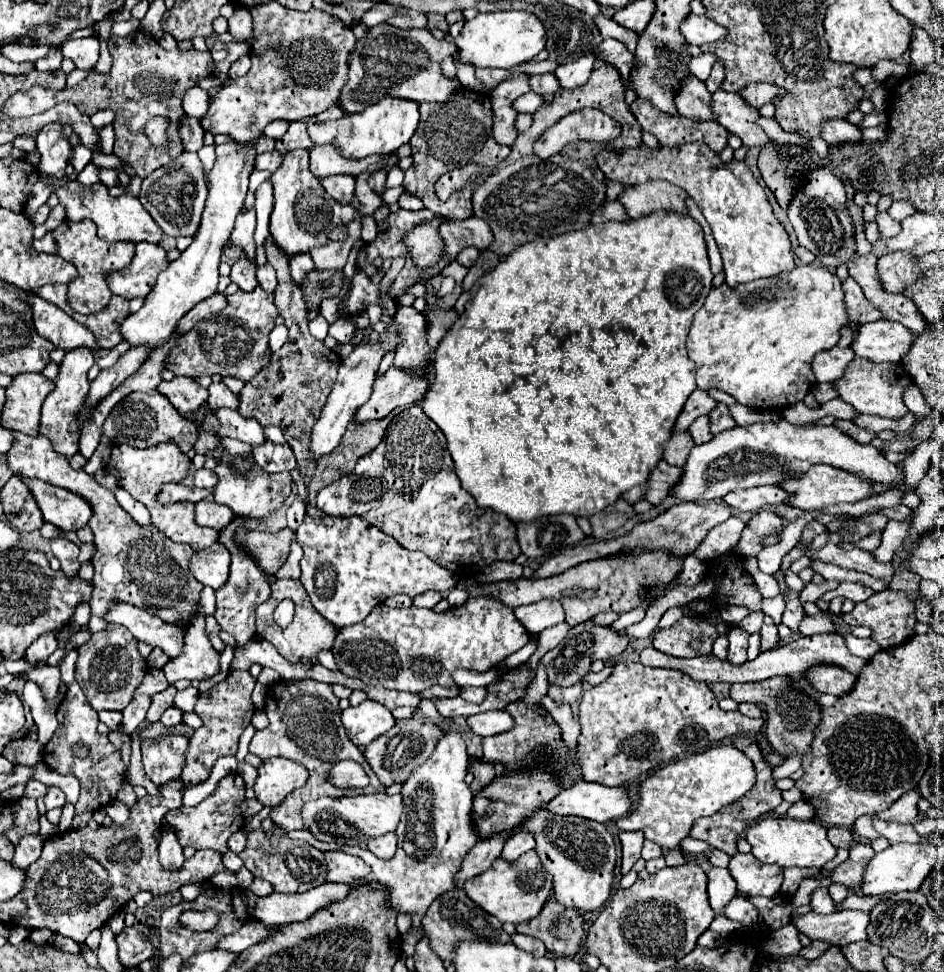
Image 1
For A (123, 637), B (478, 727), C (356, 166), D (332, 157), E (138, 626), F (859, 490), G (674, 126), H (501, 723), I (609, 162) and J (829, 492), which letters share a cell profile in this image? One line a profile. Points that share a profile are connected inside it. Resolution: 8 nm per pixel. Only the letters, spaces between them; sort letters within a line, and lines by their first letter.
A
B H
C D
E
F J
G
I

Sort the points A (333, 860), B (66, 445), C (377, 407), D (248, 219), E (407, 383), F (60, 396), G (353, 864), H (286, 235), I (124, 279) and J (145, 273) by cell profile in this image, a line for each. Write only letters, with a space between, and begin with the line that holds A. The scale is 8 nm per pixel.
A G
B F
C E
D
H
I J

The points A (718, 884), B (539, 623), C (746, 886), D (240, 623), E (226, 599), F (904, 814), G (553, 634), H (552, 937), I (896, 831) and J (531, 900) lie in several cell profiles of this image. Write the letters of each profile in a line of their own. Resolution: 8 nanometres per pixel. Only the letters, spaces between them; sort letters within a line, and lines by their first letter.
A
B
C
D E
F
G
H
I
J

